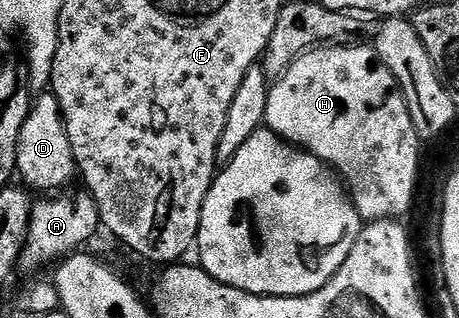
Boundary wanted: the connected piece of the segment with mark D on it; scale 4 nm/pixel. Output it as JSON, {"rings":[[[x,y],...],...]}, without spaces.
{"rings":[[[44,92],[37,101],[33,101],[26,124],[19,134],[18,160],[16,171],[29,189],[44,190],[40,192],[54,192],[65,189],[74,178],[77,177],[76,161],[73,149],[70,148],[70,140],[65,130],[63,114],[57,102],[56,95]]]}

